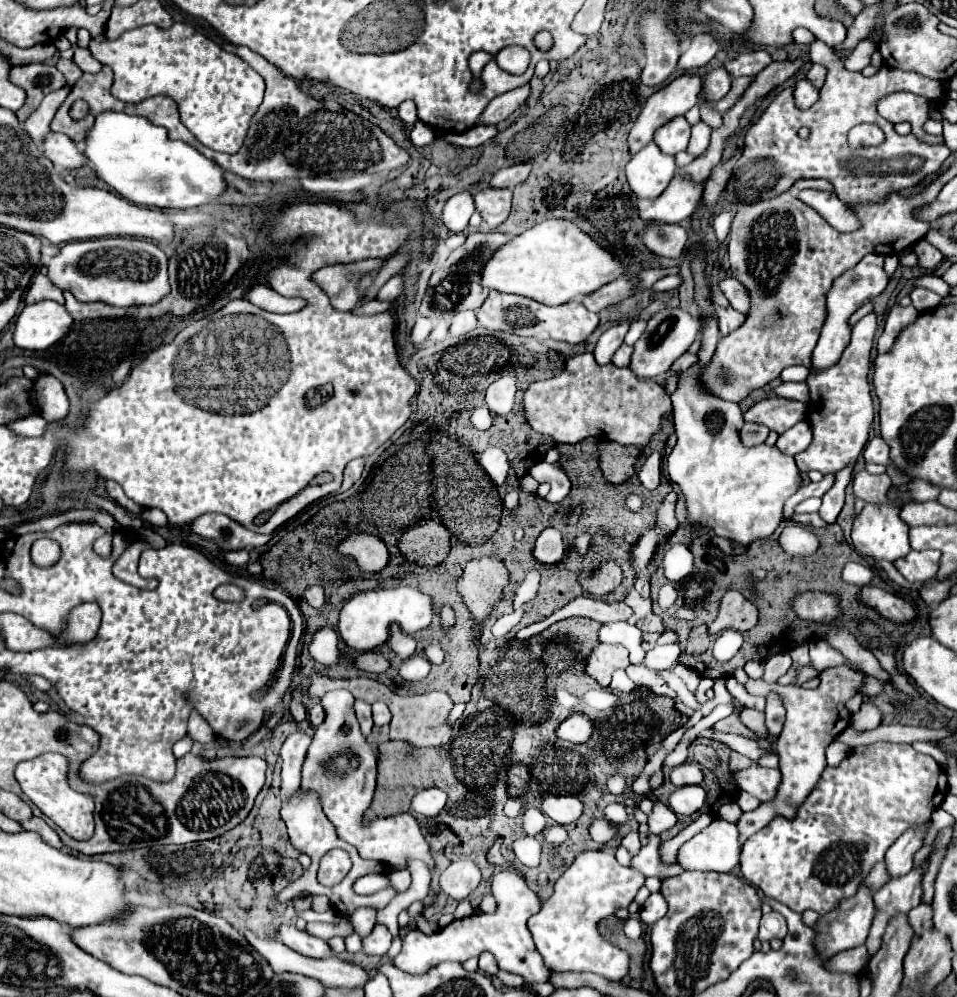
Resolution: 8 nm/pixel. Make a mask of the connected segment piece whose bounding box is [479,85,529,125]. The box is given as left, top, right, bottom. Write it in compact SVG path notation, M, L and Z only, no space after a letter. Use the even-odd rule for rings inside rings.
M529 85L495 97L483 111L483 117L479 117L479 123L481 125L497 125L499 121L507 119L527 97L529 97Z

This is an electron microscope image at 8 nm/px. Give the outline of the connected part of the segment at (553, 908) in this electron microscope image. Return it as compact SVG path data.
M609 849L579 853L575 857L575 861L565 869L565 873L557 879L555 891L548 900L542 902L541 911L535 913L527 921L535 947L541 953L545 965L551 971L591 971L605 979L613 979L613 981L623 979L629 969L629 955L625 951L613 947L609 941L605 941L597 931L597 923L605 917L611 917L615 907L627 907L633 901L639 887L643 885L643 881L645 881L645 877L637 869L619 865L613 851L609 851Z

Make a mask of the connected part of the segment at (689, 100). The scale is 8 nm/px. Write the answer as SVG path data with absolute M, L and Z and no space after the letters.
M683 73L675 77L669 85L655 91L641 115L637 117L631 133L629 133L629 147L631 153L637 153L643 145L653 139L657 127L665 125L677 115L685 115L693 105L697 105L697 97L703 89L703 77L699 73Z

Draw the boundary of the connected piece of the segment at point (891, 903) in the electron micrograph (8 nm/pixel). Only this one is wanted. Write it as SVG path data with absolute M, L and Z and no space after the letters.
M925 861L919 867L913 867L911 873L907 873L903 877L897 877L897 879L891 879L889 883L885 883L875 893L873 899L875 899L877 913L873 917L873 925L871 925L869 937L865 941L865 947L867 947L869 955L875 955L875 951L879 949L881 935L885 931L885 925L887 925L889 917L895 911L907 913L921 903L921 897L923 897L921 879L923 879L923 871L925 871L923 865L925 865Z

